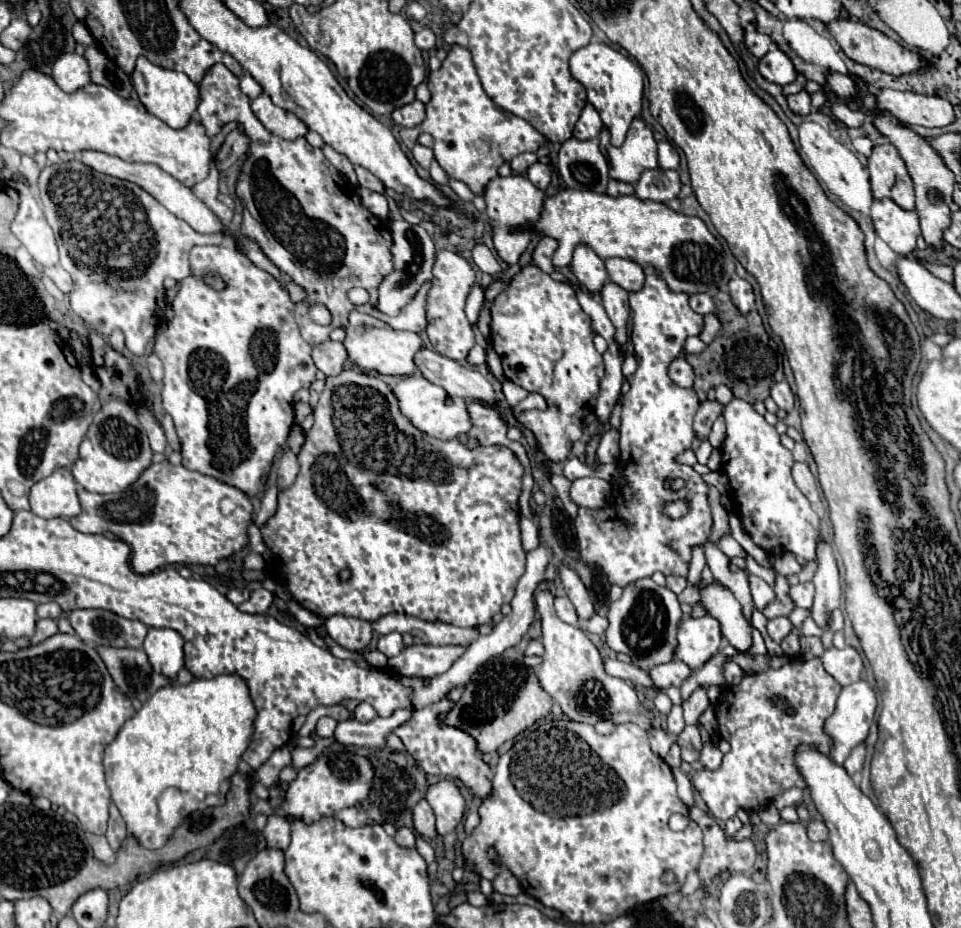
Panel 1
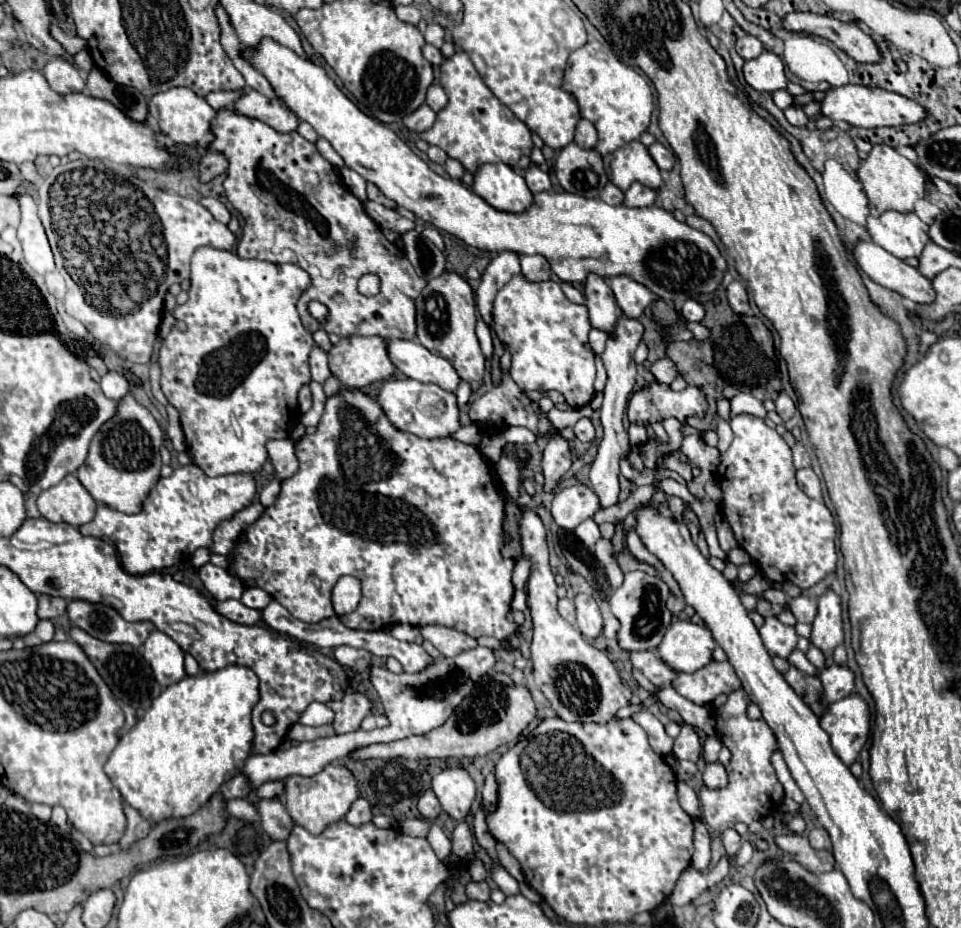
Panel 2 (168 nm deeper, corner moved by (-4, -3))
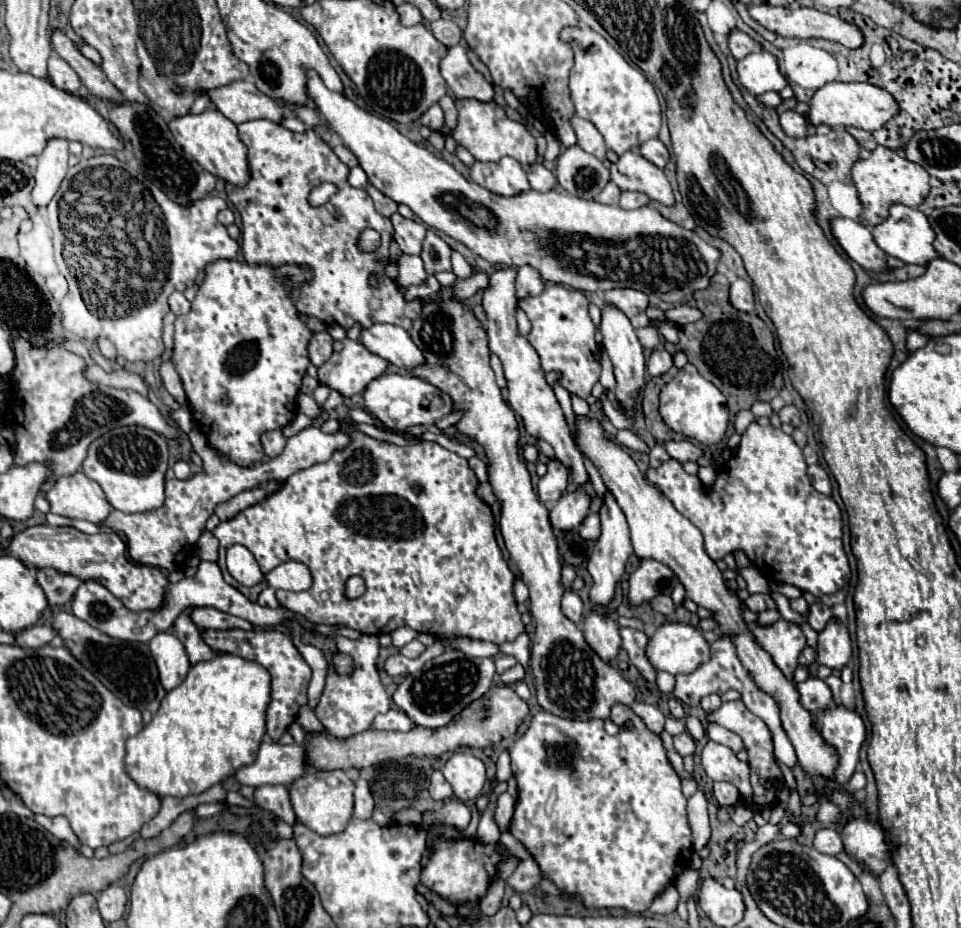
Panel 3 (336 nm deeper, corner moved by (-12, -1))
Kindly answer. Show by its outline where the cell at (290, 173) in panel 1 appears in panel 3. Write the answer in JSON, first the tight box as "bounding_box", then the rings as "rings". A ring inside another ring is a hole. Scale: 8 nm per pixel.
{"bounding_box":[226,123,422,331],"rings":[[[242,123],[238,125],[238,135],[240,135],[240,141],[248,147],[248,165],[250,165],[248,183],[242,187],[226,183],[226,193],[242,217],[242,251],[244,251],[246,263],[250,265],[266,263],[270,267],[292,263],[292,241],[306,241],[298,245],[294,253],[296,255],[294,263],[308,265],[314,273],[314,279],[306,287],[298,287],[292,291],[296,309],[300,313],[316,317],[326,325],[338,323],[344,329],[350,329],[354,323],[360,323],[364,329],[368,329],[374,323],[392,323],[410,331],[414,319],[418,319],[422,313],[422,303],[420,299],[414,299],[412,303],[408,303],[404,297],[406,289],[402,289],[396,279],[390,279],[386,275],[386,263],[390,259],[388,243],[394,231],[392,223],[388,217],[382,217],[374,209],[374,201],[364,189],[354,189],[348,185],[348,167],[334,155],[334,151],[328,145],[324,145],[324,141],[318,139],[312,129],[306,129],[304,133],[294,133],[282,127],[280,123]],[[322,183],[334,183],[338,191],[334,197],[328,199],[328,203],[320,207],[312,207],[308,201],[308,195],[314,187]],[[366,227],[372,227],[382,235],[382,243],[378,251],[374,253],[362,253],[354,247],[358,233]],[[370,273],[378,275],[380,287],[372,289],[368,285]]]}

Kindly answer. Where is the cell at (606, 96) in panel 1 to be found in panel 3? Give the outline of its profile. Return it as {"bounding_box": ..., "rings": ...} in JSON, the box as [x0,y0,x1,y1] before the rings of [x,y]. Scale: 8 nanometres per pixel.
{"bounding_box":[566,27,662,155],"rings":[[[570,27],[566,31],[566,39],[574,41],[574,67],[570,71],[570,93],[576,107],[576,115],[596,125],[596,129],[602,133],[606,141],[606,147],[622,155],[624,151],[640,147],[650,137],[658,137],[662,121],[660,101],[656,97],[652,83],[644,77],[644,73],[640,69],[634,69],[602,35],[594,33],[588,27]]]}

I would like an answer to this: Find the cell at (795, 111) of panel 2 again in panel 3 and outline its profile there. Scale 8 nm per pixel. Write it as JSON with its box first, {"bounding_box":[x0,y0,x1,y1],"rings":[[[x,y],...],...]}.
{"bounding_box":[780,111,808,137],"rings":[[[784,111],[780,115],[780,125],[790,137],[806,137],[808,135],[808,121],[804,115],[796,111]]]}

